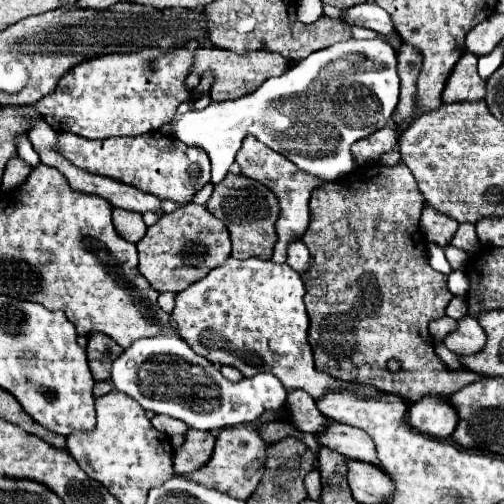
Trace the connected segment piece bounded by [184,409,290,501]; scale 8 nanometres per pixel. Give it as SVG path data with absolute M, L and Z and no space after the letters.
M284 409L284 413L264 413L264 417L256 419L256 423L240 423L240 425L222 429L220 435L216 437L214 455L208 461L208 465L204 469L198 469L196 473L184 475L184 477L186 479L192 479L196 483L202 483L206 487L218 489L222 493L228 493L230 497L236 497L236 499L246 501L254 493L256 485L260 483L260 477L264 473L264 467L266 467L266 449L270 447L270 443L260 437L258 429L262 425L272 423L272 421L288 423L290 421L290 415L288 415L286 409Z

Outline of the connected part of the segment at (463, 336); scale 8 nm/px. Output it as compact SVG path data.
M462 317L456 329L448 333L442 343L456 355L472 355L484 347L486 333L474 317Z

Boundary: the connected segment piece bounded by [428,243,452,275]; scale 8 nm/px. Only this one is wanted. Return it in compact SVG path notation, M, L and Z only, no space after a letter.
M430 243L430 245L428 245L428 261L430 261L432 269L436 269L436 271L440 271L440 273L446 273L446 275L448 275L448 273L452 271L450 265L448 265L448 261L446 261L446 257L444 257L442 247L436 245L436 243Z

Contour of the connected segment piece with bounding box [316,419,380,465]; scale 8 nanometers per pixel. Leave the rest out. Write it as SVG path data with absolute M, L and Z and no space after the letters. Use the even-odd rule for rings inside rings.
M328 419L328 425L316 435L316 439L322 447L342 453L344 457L380 465L376 459L376 447L374 447L372 439L368 437L368 433L364 433L362 429Z

